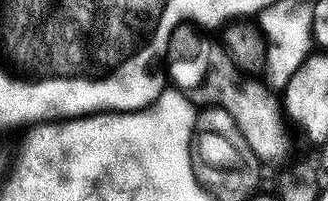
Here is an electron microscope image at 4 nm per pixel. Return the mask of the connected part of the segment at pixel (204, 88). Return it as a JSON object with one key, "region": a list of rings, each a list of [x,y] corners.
{"region":[[[190,24],[178,26],[170,37],[170,49],[168,51],[168,78],[177,89],[181,90],[195,107],[205,108],[208,106],[219,106],[224,112],[228,112],[228,116],[232,116],[232,120],[236,120],[236,128],[240,128],[240,132],[244,136],[244,140],[248,144],[251,152],[257,156],[259,163],[278,162],[281,158],[286,158],[290,154],[290,134],[286,131],[287,119],[284,117],[284,106],[273,89],[265,81],[259,80],[257,77],[247,76],[239,69],[237,63],[226,53],[225,46],[221,41],[205,38],[201,29],[195,28]]]}

